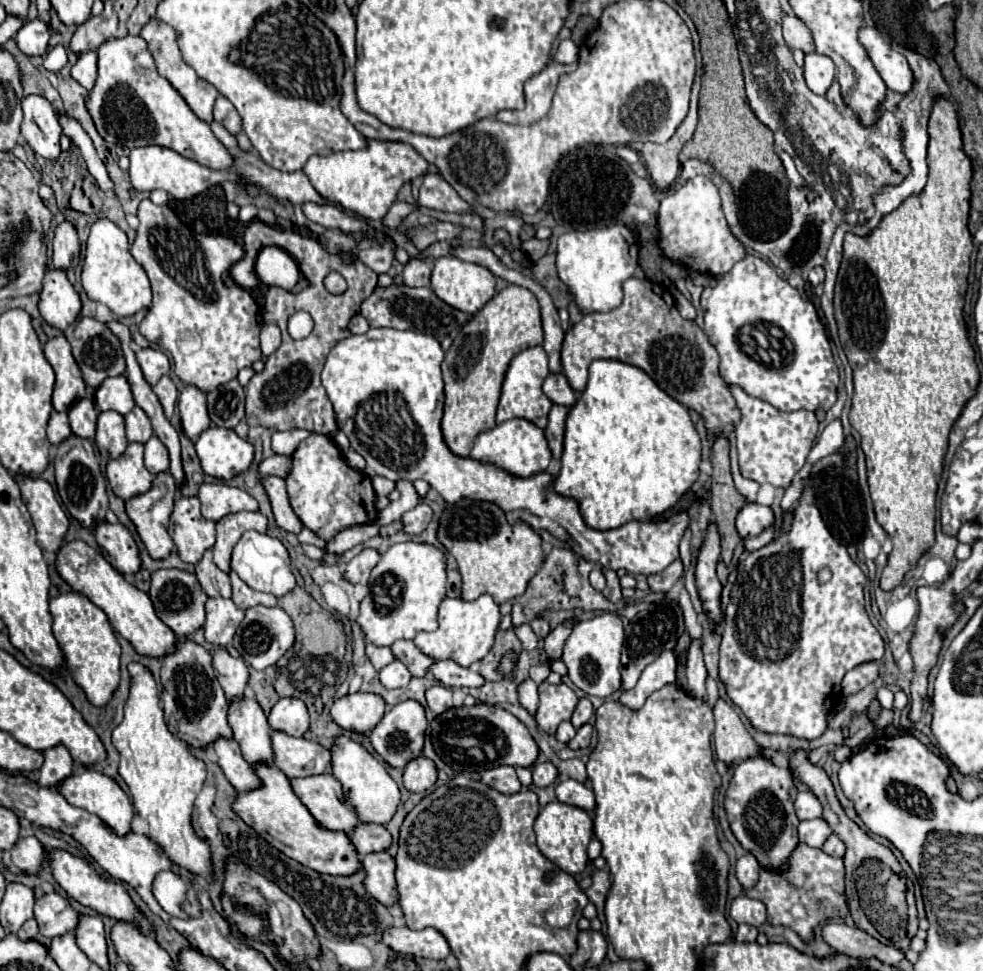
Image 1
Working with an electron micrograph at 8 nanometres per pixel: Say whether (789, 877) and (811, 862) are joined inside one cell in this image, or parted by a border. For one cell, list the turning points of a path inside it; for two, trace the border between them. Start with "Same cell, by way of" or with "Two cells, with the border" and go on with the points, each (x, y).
Same cell, by way of (800, 866)

